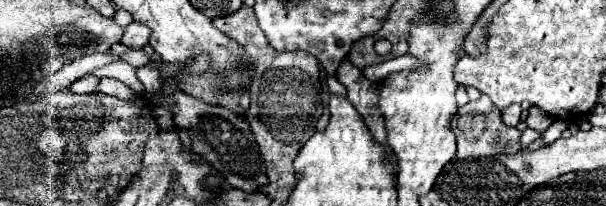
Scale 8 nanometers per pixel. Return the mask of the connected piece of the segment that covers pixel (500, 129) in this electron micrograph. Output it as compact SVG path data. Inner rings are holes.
M480 96L478 102L468 102L470 114L458 114L452 122L452 130L458 140L458 158L484 158L484 156L498 156L498 154L516 154L520 150L520 136L518 128L510 128L502 122L500 110L490 102L488 96Z

